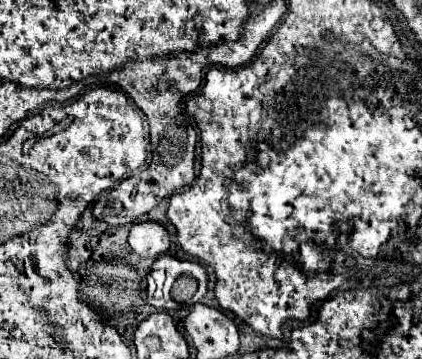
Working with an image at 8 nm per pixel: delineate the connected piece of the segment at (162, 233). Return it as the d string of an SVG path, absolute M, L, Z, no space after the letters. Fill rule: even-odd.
M153 221L133 225L127 241L129 241L131 249L143 259L157 259L157 257L165 255L171 245L169 233L165 231L165 227L159 223L153 223Z

